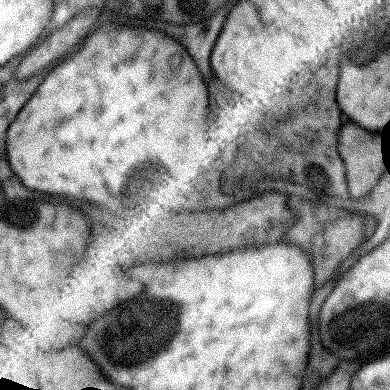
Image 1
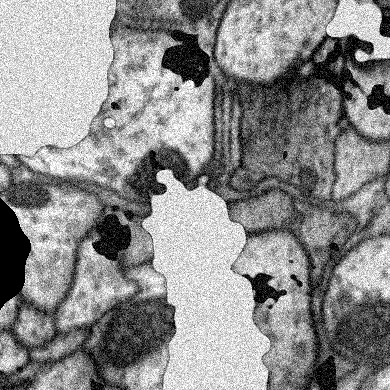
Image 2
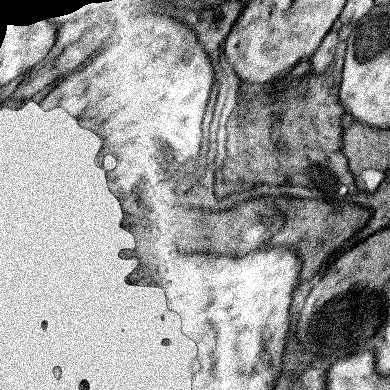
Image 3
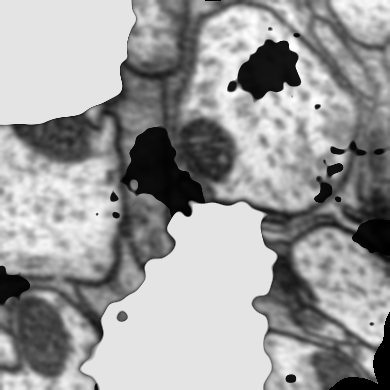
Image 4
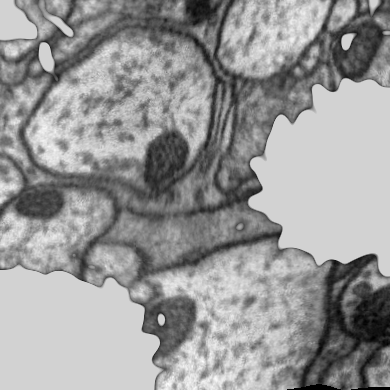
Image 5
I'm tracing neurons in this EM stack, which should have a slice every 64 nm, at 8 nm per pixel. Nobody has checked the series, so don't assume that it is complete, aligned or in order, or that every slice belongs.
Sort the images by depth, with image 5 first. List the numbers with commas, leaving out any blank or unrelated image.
5, 2, 1, 3, 4

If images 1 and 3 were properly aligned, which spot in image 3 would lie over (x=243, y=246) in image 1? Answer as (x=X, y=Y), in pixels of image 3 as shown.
(x=243, y=241)

